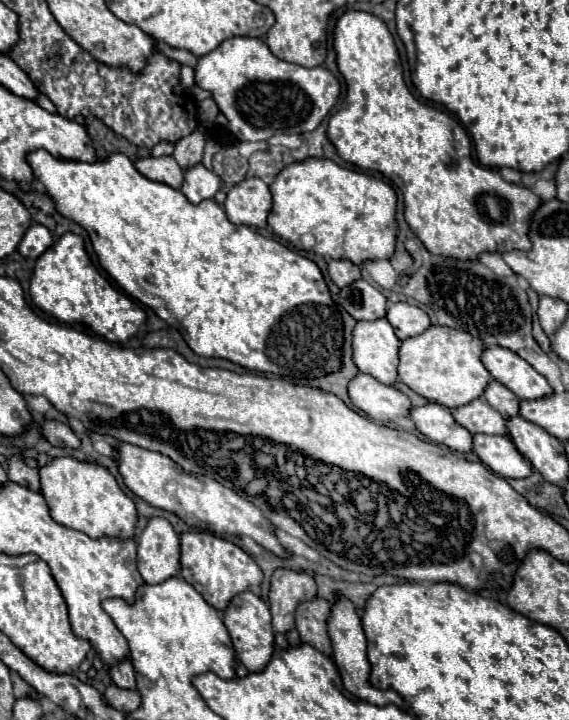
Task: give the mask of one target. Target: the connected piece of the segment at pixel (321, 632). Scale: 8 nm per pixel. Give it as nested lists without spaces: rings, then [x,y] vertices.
[[[326,599],[308,601],[296,609],[296,629],[300,639],[328,657],[332,657],[332,643],[328,637],[330,609],[332,605]]]

